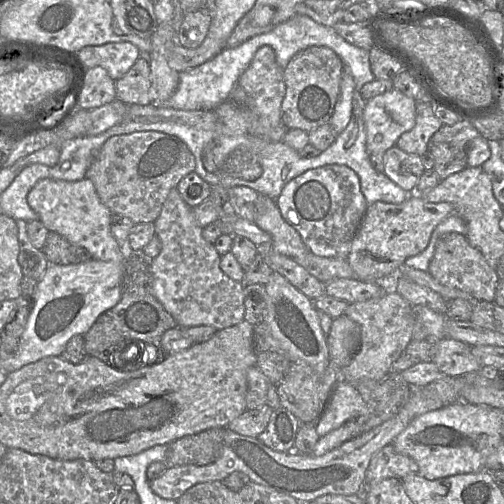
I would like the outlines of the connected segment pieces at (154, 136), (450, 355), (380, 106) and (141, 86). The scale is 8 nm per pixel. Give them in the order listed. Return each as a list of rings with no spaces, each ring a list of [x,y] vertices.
[[[136,131],[110,137],[101,147],[86,173],[101,202],[112,212],[131,219],[134,224],[155,222],[171,189],[195,170],[195,157],[184,141],[159,131]]]
[[[451,338],[436,342],[436,353],[432,360],[442,376],[462,376],[478,373],[481,365],[471,352],[471,346]]]
[[[392,88],[366,101],[363,120],[366,130],[366,149],[371,153],[385,153],[396,145],[398,138],[415,126],[417,102]]]
[[[141,52],[130,70],[115,81],[116,99],[127,105],[154,103],[150,58],[149,52]]]

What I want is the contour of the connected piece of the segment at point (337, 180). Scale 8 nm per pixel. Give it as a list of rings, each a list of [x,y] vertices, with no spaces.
[[[324,165],[309,169],[293,178],[283,188],[276,200],[282,217],[300,234],[303,242],[315,255],[347,259],[353,238],[367,210],[368,203],[361,192],[358,175],[348,166]]]

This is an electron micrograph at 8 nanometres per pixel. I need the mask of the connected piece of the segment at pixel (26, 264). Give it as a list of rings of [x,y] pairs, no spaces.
[[[16,220],[18,226],[18,240],[20,252],[18,262],[21,266],[23,276],[40,281],[49,266],[46,255],[42,250],[35,248],[27,232],[28,222]]]

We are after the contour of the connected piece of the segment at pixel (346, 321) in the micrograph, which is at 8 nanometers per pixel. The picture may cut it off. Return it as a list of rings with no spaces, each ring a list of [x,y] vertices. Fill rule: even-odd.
[[[346,315],[333,319],[327,343],[330,361],[339,368],[347,366],[361,345],[360,325]]]

